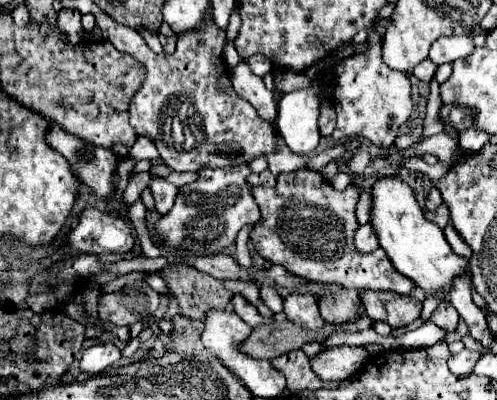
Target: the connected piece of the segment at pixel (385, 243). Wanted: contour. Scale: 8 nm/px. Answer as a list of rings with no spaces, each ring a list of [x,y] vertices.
[[[378,175],[370,189],[370,195],[370,225],[376,229],[380,247],[386,251],[392,265],[426,293],[444,289],[444,293],[448,295],[452,279],[466,269],[466,261],[454,255],[442,229],[424,217],[424,211],[420,209],[410,185],[404,183],[398,175]]]

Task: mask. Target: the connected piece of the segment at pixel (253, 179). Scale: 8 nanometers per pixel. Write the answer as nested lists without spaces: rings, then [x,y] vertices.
[[[268,169],[262,171],[262,173],[252,173],[252,175],[248,177],[248,185],[250,185],[250,187],[256,187],[256,185],[274,187],[274,183],[276,183],[276,177],[274,177]]]

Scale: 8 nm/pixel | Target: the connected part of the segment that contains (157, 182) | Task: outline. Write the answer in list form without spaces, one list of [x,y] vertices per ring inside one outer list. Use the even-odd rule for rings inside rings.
[[[152,179],[150,191],[152,191],[154,203],[156,203],[156,211],[160,215],[168,213],[172,209],[172,203],[174,203],[174,197],[178,193],[178,187],[174,187],[172,183],[168,183],[164,179]]]

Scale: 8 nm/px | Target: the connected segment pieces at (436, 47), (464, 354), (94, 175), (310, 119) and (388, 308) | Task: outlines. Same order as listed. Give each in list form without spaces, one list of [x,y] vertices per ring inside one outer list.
[[[444,35],[432,43],[430,61],[436,65],[454,63],[460,57],[466,57],[474,51],[474,43],[470,35]]]
[[[462,349],[460,353],[452,355],[448,359],[448,367],[452,369],[452,373],[456,375],[466,375],[466,373],[472,373],[472,367],[474,363],[480,359],[480,353],[478,351],[470,351],[470,349]]]
[[[56,123],[48,127],[46,141],[56,151],[60,151],[72,165],[78,167],[78,171],[74,171],[74,177],[80,177],[80,183],[92,189],[94,195],[106,199],[114,191],[112,171],[118,157],[112,151],[78,139],[76,135],[60,129]]]
[[[314,83],[306,91],[292,91],[280,97],[274,123],[292,153],[306,155],[318,147],[318,95],[322,95],[320,83]]]
[[[366,289],[364,293],[360,293],[360,297],[364,301],[364,309],[370,319],[386,321],[392,327],[408,325],[416,321],[422,313],[422,303],[412,301],[408,295]]]

